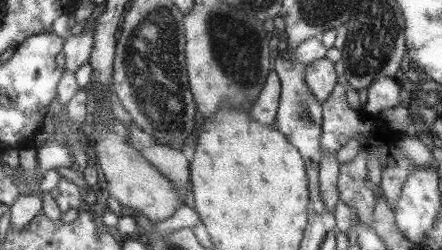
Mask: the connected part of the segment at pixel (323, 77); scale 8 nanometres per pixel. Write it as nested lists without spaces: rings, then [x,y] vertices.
[[[327,57],[311,62],[311,65],[306,68],[305,78],[310,92],[323,103],[330,98],[338,84],[334,62]]]

